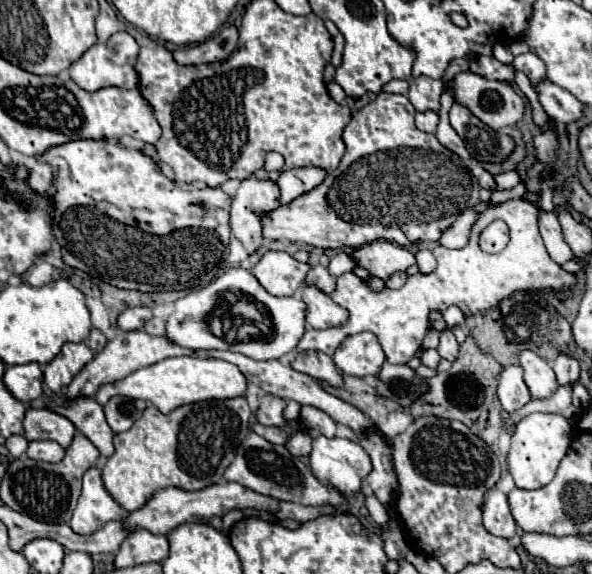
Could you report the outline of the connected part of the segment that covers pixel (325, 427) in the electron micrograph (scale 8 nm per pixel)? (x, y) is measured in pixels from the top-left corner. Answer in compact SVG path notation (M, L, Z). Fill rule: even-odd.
M304 405L302 411L300 411L300 421L304 423L304 427L308 431L312 431L316 435L318 433L324 435L324 437L334 437L336 435L336 421L316 407Z

